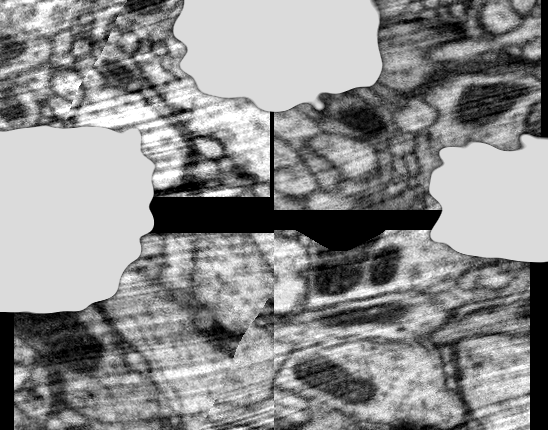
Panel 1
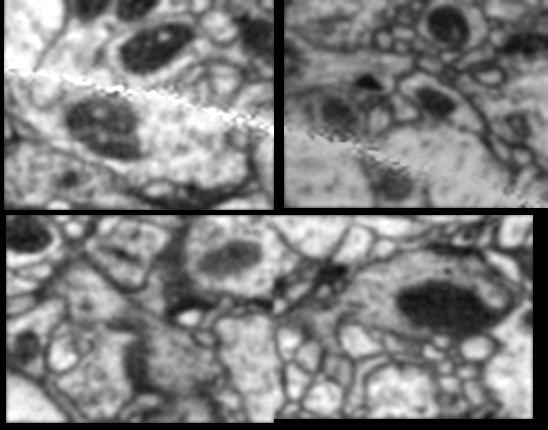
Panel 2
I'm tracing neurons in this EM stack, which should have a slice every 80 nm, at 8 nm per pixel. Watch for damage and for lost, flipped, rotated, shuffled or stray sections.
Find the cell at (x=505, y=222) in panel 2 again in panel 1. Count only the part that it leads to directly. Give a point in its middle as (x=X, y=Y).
(x=497, y=17)

